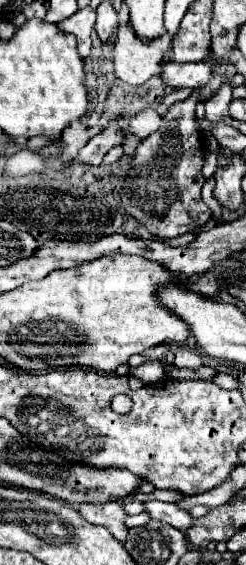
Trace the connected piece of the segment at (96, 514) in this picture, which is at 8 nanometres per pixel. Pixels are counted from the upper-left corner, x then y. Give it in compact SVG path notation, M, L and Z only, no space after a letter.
M110 502L110 504L104 504L104 506L80 506L80 514L90 524L108 528L116 540L126 540L126 534L128 534L126 526L124 526L126 512L122 510L120 504Z

